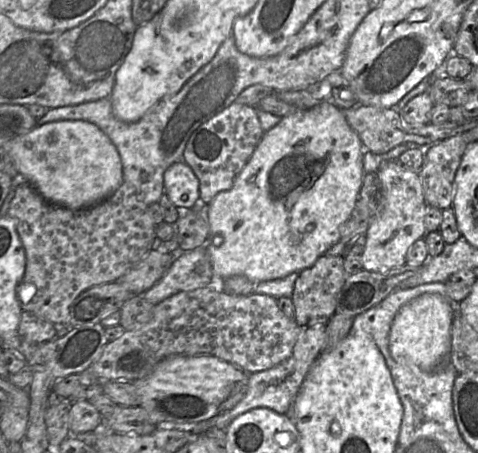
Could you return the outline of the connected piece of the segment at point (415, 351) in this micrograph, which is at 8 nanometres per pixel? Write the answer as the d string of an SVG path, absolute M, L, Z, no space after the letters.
M425 293L405 304L395 316L389 334L389 351L400 365L417 365L430 372L451 361L453 310L443 296Z

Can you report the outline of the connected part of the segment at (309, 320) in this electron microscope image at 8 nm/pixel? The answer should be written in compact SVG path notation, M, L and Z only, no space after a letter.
M342 255L321 256L313 266L299 273L295 282L292 300L295 306L295 321L300 327L327 324L336 310L337 297L348 277Z

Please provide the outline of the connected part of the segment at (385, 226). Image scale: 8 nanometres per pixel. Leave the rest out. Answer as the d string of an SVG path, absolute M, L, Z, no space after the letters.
M397 160L384 162L378 170L381 186L380 205L375 219L365 234L362 254L363 269L386 273L406 264L406 253L418 239L424 238L424 223L428 204L423 195L419 173L405 169Z

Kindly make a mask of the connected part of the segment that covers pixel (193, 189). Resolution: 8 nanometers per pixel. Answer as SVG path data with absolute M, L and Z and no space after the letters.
M184 161L173 163L164 172L164 194L177 208L192 208L200 199L199 179Z

